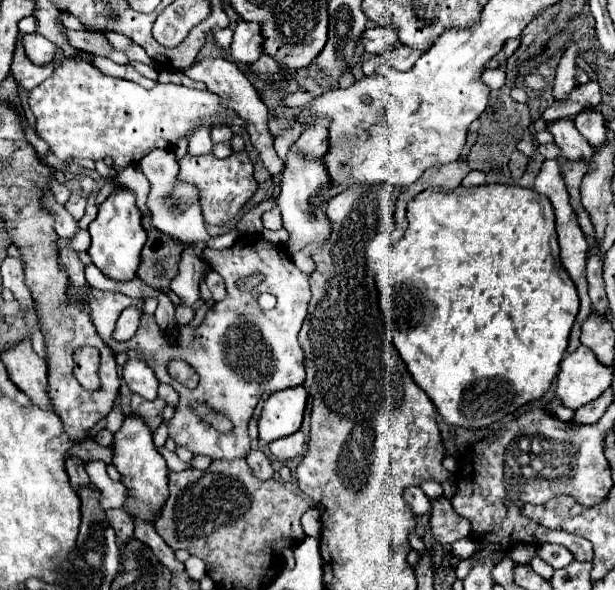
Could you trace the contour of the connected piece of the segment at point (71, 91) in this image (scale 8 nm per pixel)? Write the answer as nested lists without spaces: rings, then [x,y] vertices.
[[[65,58],[61,66],[55,70],[55,74],[41,82],[37,88],[29,92],[29,106],[35,114],[35,130],[41,140],[49,144],[49,150],[59,160],[103,160],[105,156],[113,158],[113,164],[117,168],[127,168],[133,164],[139,164],[143,156],[147,156],[151,150],[161,148],[169,150],[167,146],[175,146],[179,138],[193,134],[199,126],[207,124],[207,118],[221,118],[229,120],[235,112],[223,104],[223,100],[209,92],[209,90],[193,90],[187,86],[177,84],[155,84],[151,90],[145,90],[129,80],[117,80],[113,76],[103,74],[89,62],[69,60]]]

